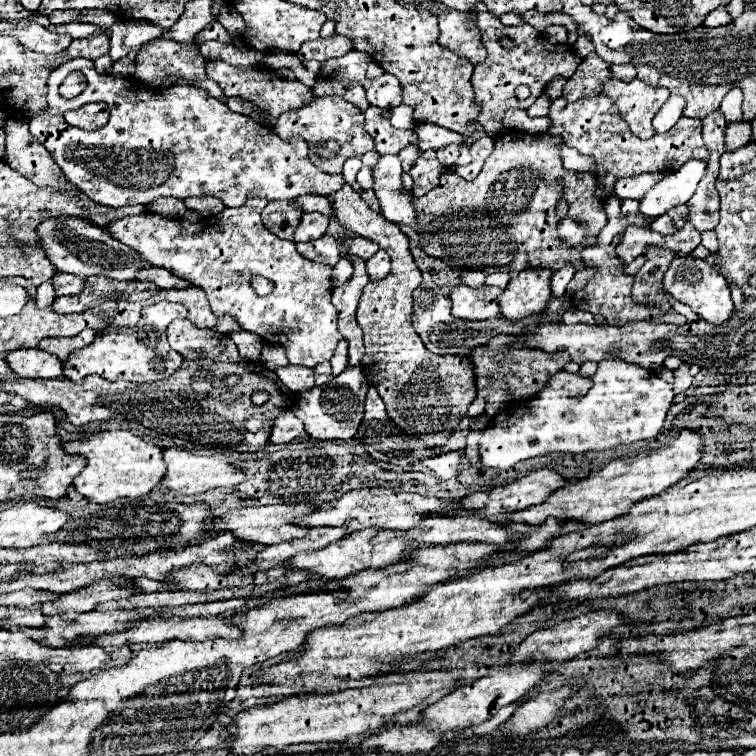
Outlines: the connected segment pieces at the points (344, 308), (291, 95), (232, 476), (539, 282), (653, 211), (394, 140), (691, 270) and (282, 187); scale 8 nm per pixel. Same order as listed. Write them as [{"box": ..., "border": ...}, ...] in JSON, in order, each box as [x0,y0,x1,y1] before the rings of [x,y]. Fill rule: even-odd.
[{"box":[332,258,368,366],"border":[[[356,258],[352,264],[354,264],[354,276],[344,286],[334,288],[332,304],[336,306],[336,314],[338,314],[338,330],[350,344],[348,366],[360,366],[360,360],[364,356],[364,344],[362,344],[362,330],[356,322],[356,306],[362,288],[368,282],[368,274],[366,274],[364,260]]]},{"box":[206,62,312,116],"border":[[[206,62],[206,76],[210,80],[214,80],[222,92],[232,98],[232,96],[238,96],[238,98],[244,98],[244,100],[252,100],[254,104],[258,104],[262,110],[270,112],[272,116],[280,116],[292,108],[300,108],[304,104],[308,104],[312,100],[312,94],[310,94],[310,88],[304,86],[302,82],[294,80],[282,80],[272,68],[268,66],[232,66],[232,64],[226,64],[226,62]]]},{"box":[162,448,244,494],"border":[[[166,448],[164,462],[168,472],[162,484],[180,494],[200,494],[216,486],[238,486],[244,472],[220,458],[196,456],[182,448]]]},{"box":[498,268,552,322],"border":[[[526,268],[514,274],[510,284],[498,298],[502,316],[516,322],[540,312],[552,298],[550,278],[552,270],[546,268]]]},{"box":[640,160,706,218],"border":[[[690,160],[678,170],[666,174],[664,180],[660,180],[654,188],[650,188],[644,194],[644,198],[640,198],[640,212],[644,216],[656,218],[674,206],[686,204],[696,192],[696,186],[704,176],[704,172],[706,172],[706,162]]]},{"box":[366,106,418,154],"border":[[[370,106],[366,110],[366,132],[374,138],[376,150],[380,154],[398,154],[402,148],[410,144],[418,144],[418,136],[414,130],[398,130],[390,124],[388,112],[384,108]]]},{"box":[664,256,734,324],"border":[[[680,256],[680,258],[672,260],[672,264],[668,266],[668,272],[664,274],[664,288],[676,300],[684,302],[700,318],[704,318],[704,320],[708,320],[712,324],[722,324],[732,316],[734,304],[732,304],[732,298],[730,298],[728,282],[724,280],[724,276],[714,266],[710,266],[708,262],[704,262],[700,258]]]},{"box":[28,58,344,208],"border":[[[86,58],[68,60],[66,64],[58,66],[50,78],[48,78],[48,108],[32,118],[28,118],[30,132],[44,144],[58,166],[64,170],[68,180],[84,192],[90,200],[102,206],[110,208],[122,208],[128,204],[148,204],[156,200],[158,196],[174,196],[174,198],[190,198],[190,196],[202,196],[212,194],[220,198],[228,208],[238,208],[246,200],[254,196],[262,196],[268,200],[288,200],[304,194],[322,194],[330,196],[332,192],[338,192],[344,186],[342,174],[326,174],[318,170],[308,160],[308,150],[304,140],[292,138],[292,140],[280,140],[276,132],[268,126],[258,124],[250,116],[234,114],[230,108],[208,96],[208,92],[194,88],[194,86],[170,86],[164,94],[154,92],[146,88],[136,78],[120,78],[114,74],[99,74],[94,63]],[[80,70],[86,77],[86,90],[66,100],[58,94],[58,86],[66,78],[66,74]],[[86,102],[106,102],[110,106],[110,120],[104,128],[96,132],[86,132],[74,126],[68,126],[64,122],[64,112],[72,108],[80,108]]]}]

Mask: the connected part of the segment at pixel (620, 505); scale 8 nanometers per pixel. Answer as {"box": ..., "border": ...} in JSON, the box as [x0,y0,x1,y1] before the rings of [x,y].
{"box":[500,430,702,526],"border":[[[682,430],[680,436],[670,444],[648,452],[640,452],[638,456],[632,458],[612,460],[602,470],[588,474],[584,480],[558,488],[556,492],[552,492],[552,496],[548,496],[548,500],[544,500],[544,504],[512,512],[508,518],[500,520],[500,524],[524,522],[530,526],[538,526],[544,524],[548,516],[554,516],[560,522],[576,520],[584,524],[600,524],[616,516],[624,516],[630,512],[632,504],[650,496],[658,496],[666,488],[678,484],[698,464],[700,456],[702,456],[702,436],[692,430]]]}

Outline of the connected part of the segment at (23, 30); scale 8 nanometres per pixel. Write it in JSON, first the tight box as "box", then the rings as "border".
{"box":[14,20,72,54],"border":[[[22,20],[16,22],[14,38],[28,50],[44,52],[44,54],[56,54],[70,46],[72,38],[68,34],[54,34],[48,32],[44,26],[36,24],[34,20]]]}

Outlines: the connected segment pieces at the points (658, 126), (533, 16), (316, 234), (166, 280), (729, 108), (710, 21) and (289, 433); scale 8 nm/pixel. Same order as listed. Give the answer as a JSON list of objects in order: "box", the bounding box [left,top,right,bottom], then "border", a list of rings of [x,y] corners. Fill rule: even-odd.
[{"box":[652,94,686,134],"border":[[[672,94],[672,96],[664,102],[664,106],[658,110],[658,114],[654,116],[654,120],[652,120],[656,134],[668,132],[668,130],[678,122],[678,118],[682,116],[684,106],[686,106],[686,100],[684,100],[682,96]]]},{"box":[520,12,578,44],"border":[[[524,12],[520,14],[524,22],[532,24],[536,30],[544,32],[548,26],[554,26],[554,24],[562,24],[568,28],[568,44],[574,44],[576,38],[578,38],[578,24],[568,16],[568,14],[560,14],[560,12],[552,12],[552,14],[540,14],[540,12]]]},{"box":[294,214,328,242],"border":[[[302,214],[300,224],[294,232],[294,242],[308,242],[312,238],[320,238],[326,234],[328,218],[324,214]]]},{"box":[136,266,190,290],"border":[[[154,266],[140,270],[140,272],[136,274],[136,280],[140,280],[140,282],[152,282],[152,284],[156,284],[160,290],[164,290],[164,288],[188,288],[188,286],[190,286],[190,284],[184,282],[182,278],[174,276],[172,272],[168,272],[168,270],[164,270],[164,268],[154,268]]]},{"box":[720,88,744,122],"border":[[[732,88],[732,90],[724,96],[724,100],[722,100],[722,104],[720,104],[720,110],[724,112],[726,122],[740,122],[740,120],[744,120],[744,118],[742,118],[740,104],[742,104],[742,90],[740,90],[740,88]]]},{"box":[703,8,732,27],"border":[[[716,8],[714,12],[710,12],[710,14],[706,16],[703,25],[707,27],[719,27],[730,22],[732,22],[732,18],[730,18],[730,14],[726,12],[726,8]]]},{"box":[270,410,304,444],"border":[[[284,410],[278,418],[274,418],[274,424],[270,430],[272,444],[286,444],[300,436],[304,436],[304,428],[292,410]]]}]

